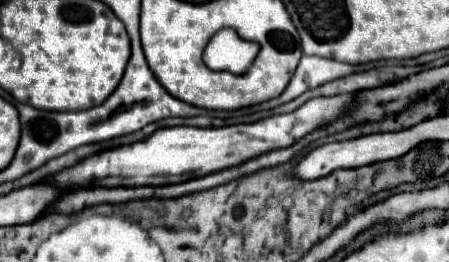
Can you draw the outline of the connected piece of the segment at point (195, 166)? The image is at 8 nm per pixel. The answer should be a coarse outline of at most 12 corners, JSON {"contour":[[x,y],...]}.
{"contour":[[351,94],[223,128],[159,128],[43,178],[59,190],[179,184],[291,146]]}

